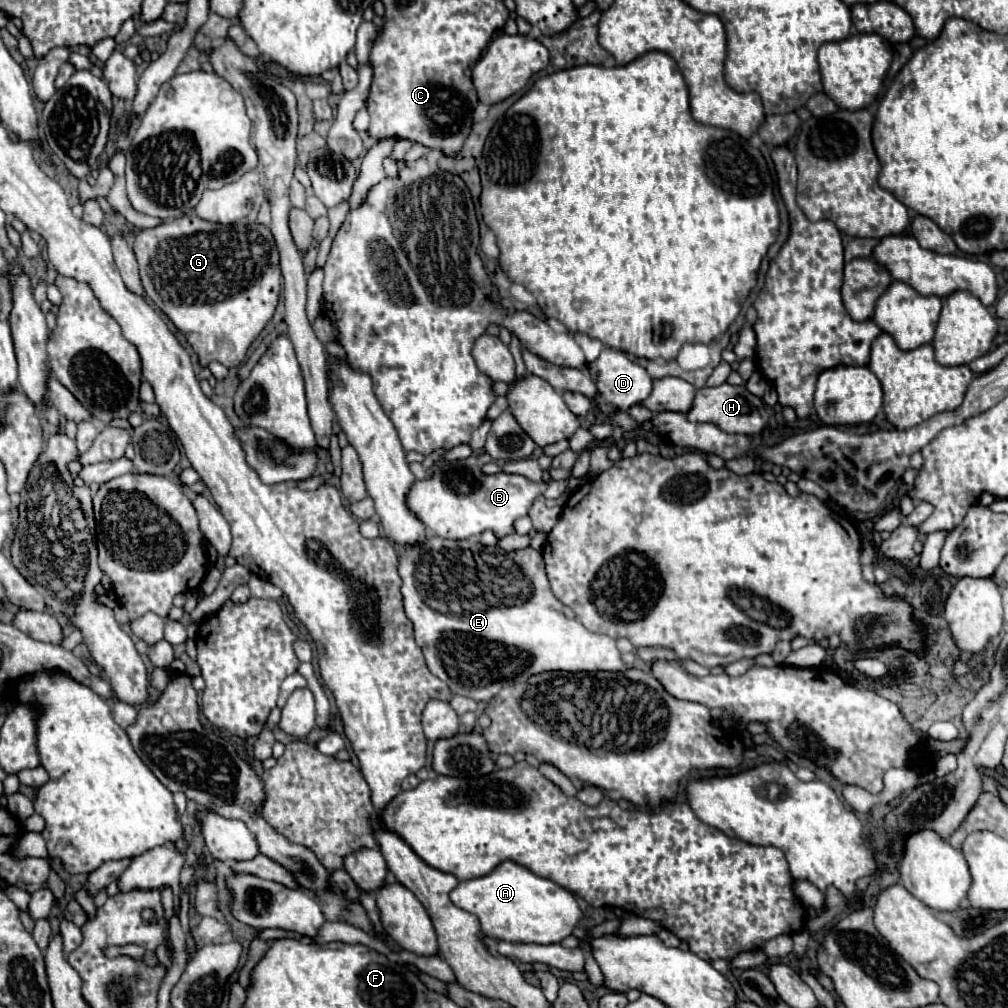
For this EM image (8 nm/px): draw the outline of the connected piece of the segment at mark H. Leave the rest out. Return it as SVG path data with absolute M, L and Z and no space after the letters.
M723 383L719 387L703 387L697 389L695 405L687 413L689 421L695 423L713 423L725 433L743 433L743 435L757 435L769 425L769 407L765 407L761 397L755 397L747 391L745 385L733 387L729 383Z

